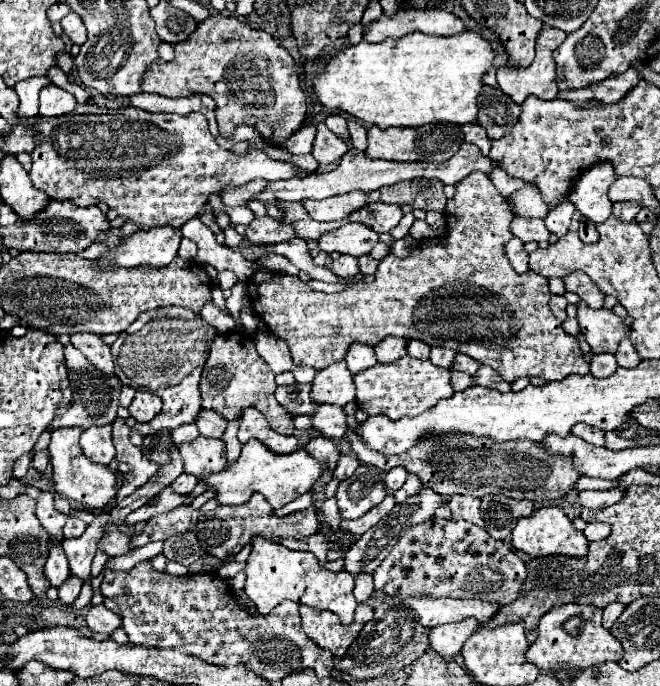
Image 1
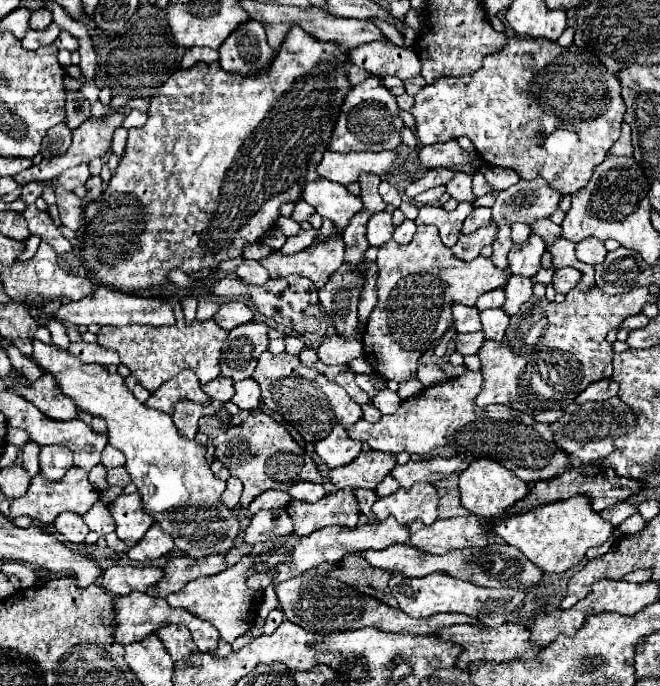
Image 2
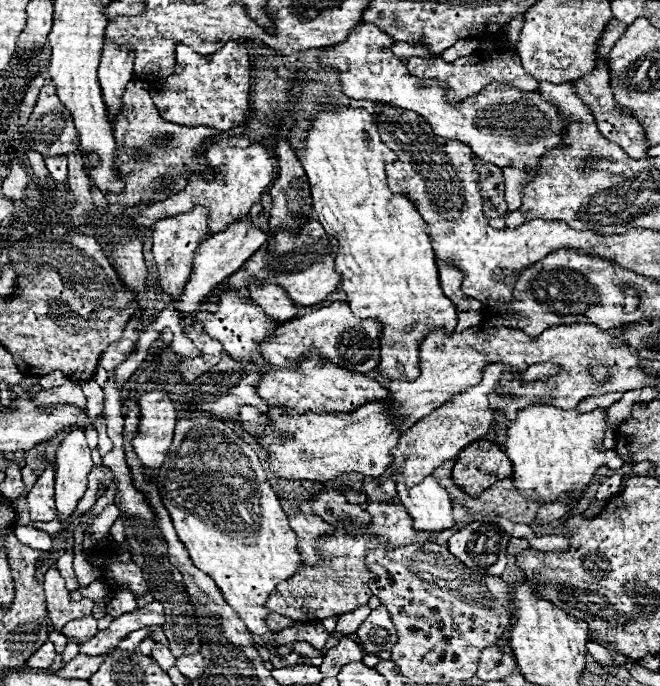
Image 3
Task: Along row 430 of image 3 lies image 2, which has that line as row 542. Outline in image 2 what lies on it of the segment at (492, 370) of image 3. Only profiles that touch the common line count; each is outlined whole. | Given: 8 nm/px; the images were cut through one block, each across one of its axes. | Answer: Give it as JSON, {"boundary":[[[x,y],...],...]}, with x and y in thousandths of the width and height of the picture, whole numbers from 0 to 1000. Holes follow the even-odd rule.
{"boundary":[[[718,749],[709,755],[661,758],[655,767],[639,764],[639,758],[627,758],[621,764],[621,784],[615,793],[645,808],[670,808],[715,796],[733,799],[739,793],[739,773],[733,758]]]}

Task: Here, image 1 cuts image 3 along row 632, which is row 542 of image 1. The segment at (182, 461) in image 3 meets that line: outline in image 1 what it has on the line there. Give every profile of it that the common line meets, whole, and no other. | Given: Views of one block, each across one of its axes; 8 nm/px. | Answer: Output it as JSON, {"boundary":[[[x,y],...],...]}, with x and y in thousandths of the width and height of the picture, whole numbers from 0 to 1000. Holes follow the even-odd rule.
{"boundary":[[[385,784],[382,787],[382,808],[376,813],[373,834],[373,854],[370,863],[376,872],[388,880],[388,889],[394,895],[409,895],[412,886],[418,886],[427,875],[442,875],[452,880],[464,880],[482,889],[500,889],[512,895],[518,910],[533,910],[536,889],[539,889],[539,872],[533,866],[536,857],[536,840],[527,834],[500,834],[485,828],[479,810],[473,805],[445,805],[436,802],[427,793]]]}

